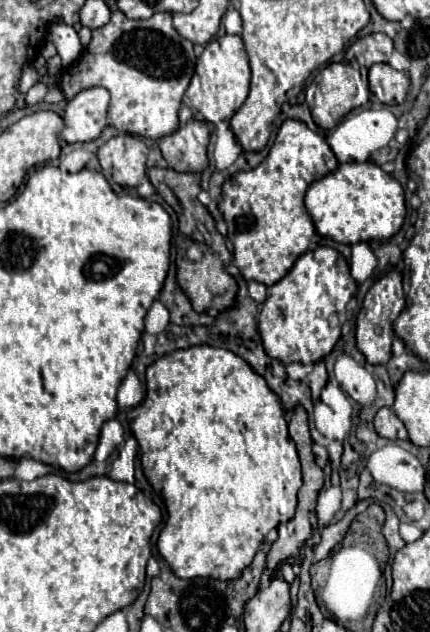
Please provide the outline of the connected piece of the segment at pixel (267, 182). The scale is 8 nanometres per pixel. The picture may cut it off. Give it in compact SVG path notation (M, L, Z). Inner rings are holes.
M285 120L267 158L257 168L239 172L225 182L219 210L233 242L233 264L245 280L271 286L289 272L301 254L317 246L319 236L303 198L311 182L333 172L337 166L339 162L323 136L299 120Z

